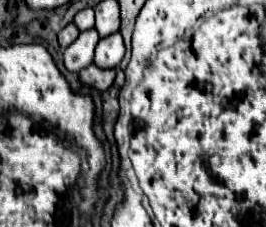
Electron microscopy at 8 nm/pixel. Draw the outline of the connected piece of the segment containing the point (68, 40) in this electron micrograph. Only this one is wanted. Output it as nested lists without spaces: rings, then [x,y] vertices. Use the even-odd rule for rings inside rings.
[[[69,23],[65,25],[61,31],[59,31],[59,45],[61,47],[69,47],[75,39],[77,39],[79,31],[77,31],[77,25],[75,23]]]

